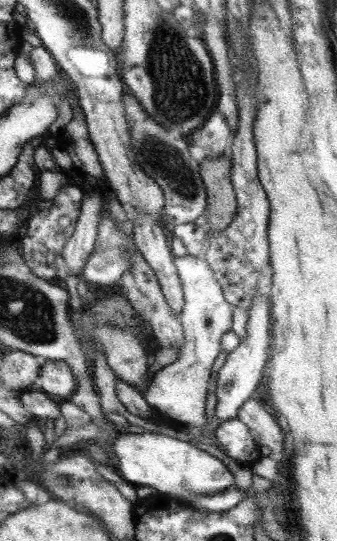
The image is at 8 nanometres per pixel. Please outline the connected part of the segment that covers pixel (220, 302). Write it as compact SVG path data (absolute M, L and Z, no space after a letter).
M185 254L184 256L172 256L172 263L175 265L176 273L178 274L180 285L182 288L183 304L179 313L179 318L183 327L184 343L182 349L179 350L177 359L168 366L161 367L152 377L150 385L146 391L142 393L142 398L145 399L146 404L150 407L154 416L166 423L168 427L180 429L187 432L189 441L201 442L209 444L218 448L218 441L214 435L206 436L200 435L200 427L202 427L205 420L205 400L208 395L208 379L210 379L210 366L214 361L218 352L221 351L220 338L224 333L230 331L232 327L232 310L231 306L224 298L223 291L220 287L219 281L213 276L213 271L202 259L196 261L193 256Z

